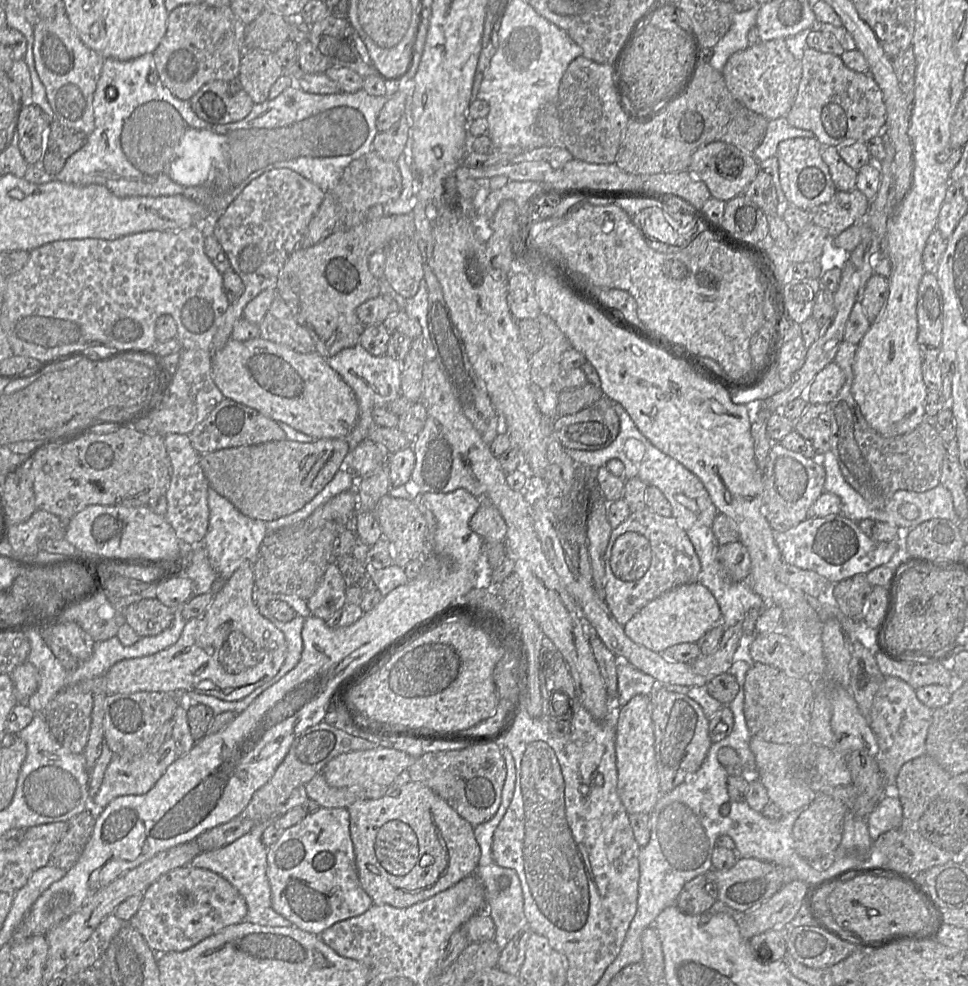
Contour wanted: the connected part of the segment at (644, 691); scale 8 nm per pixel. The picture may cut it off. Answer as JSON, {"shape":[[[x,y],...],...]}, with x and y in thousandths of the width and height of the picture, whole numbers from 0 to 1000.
{"shape":[[[647,670],[637,673],[637,707],[635,717],[644,717],[657,705],[670,705],[676,695],[681,693],[674,686],[668,685]]]}

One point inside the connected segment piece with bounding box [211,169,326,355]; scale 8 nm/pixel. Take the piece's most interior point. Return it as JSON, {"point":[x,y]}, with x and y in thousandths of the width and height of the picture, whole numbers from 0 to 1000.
{"point":[268,233]}

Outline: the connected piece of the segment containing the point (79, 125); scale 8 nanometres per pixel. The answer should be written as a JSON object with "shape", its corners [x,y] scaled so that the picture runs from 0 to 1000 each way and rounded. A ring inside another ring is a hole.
{"shape":[[[68,14],[44,20],[34,29],[36,71],[48,91],[56,121],[72,131],[93,136],[98,130],[96,98],[108,60],[83,41]]]}

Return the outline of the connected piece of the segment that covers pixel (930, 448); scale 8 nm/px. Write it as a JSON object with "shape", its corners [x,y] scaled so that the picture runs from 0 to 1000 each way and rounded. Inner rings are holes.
{"shape":[[[871,346],[862,367],[870,374],[874,387],[855,410],[858,423],[857,457],[863,461],[875,490],[903,515],[913,515],[928,497],[956,499],[971,491],[972,476],[979,462],[977,448],[965,431],[952,428],[943,437],[913,443],[898,432],[880,399],[880,369],[886,349]]]}

